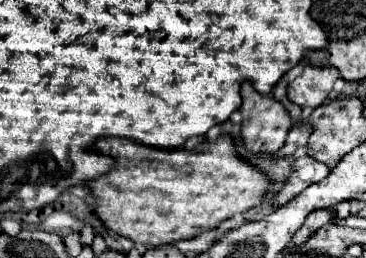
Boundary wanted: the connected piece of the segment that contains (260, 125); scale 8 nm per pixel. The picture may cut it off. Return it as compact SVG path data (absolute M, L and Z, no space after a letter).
M242 83L242 129L240 129L240 137L246 145L248 151L252 151L254 155L274 155L286 141L286 135L292 127L292 121L286 113L286 109L270 95L260 95L258 91L254 91L254 87L250 83Z

